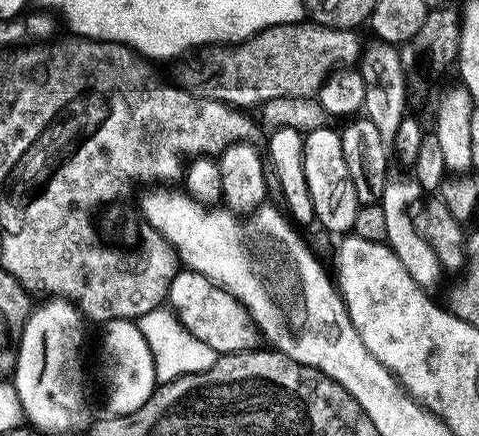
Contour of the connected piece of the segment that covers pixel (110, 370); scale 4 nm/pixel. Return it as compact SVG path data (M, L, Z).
M123 318L103 323L104 343L100 346L100 358L104 361L104 398L108 401L107 413L112 416L132 414L156 389L156 369L152 353L135 321Z

